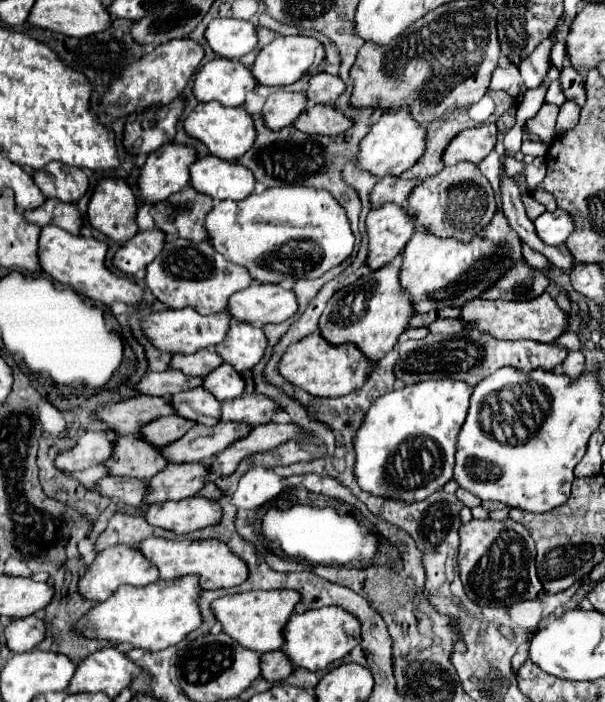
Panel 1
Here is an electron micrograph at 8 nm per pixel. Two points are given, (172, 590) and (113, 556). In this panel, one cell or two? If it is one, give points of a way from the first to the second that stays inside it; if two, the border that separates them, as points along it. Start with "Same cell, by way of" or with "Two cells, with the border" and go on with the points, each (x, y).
Two cells, with the border (97, 602), (104, 602), (106, 599), (111, 598), (117, 591), (117, 588), (121, 586), (143, 587), (161, 580)

